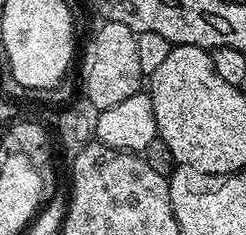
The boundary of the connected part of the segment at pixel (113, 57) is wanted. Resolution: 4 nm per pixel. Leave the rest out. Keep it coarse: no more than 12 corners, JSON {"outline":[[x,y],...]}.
{"outline":[[102,21],[80,47],[98,112],[144,87],[136,32]]}

